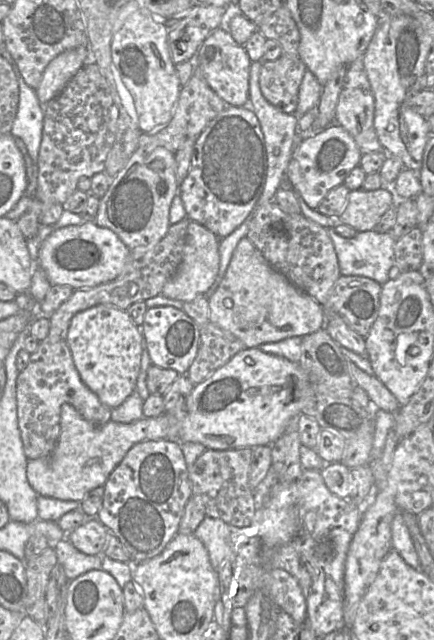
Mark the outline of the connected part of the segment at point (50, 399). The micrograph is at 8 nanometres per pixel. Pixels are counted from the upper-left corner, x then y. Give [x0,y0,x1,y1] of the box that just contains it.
[17,340,112,460]

